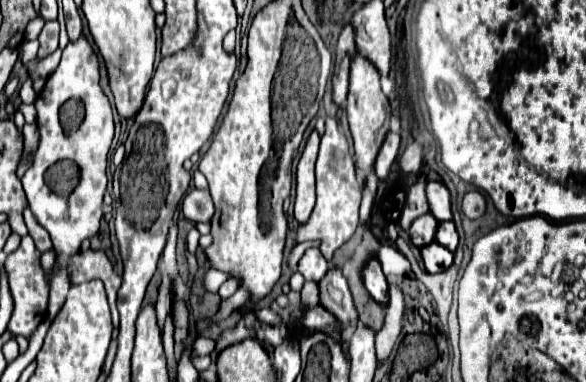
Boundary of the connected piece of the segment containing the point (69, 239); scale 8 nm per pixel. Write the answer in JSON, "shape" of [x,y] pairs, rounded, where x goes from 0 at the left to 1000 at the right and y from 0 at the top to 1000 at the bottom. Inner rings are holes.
{"shape":[[[142,89],[131,110],[118,110],[106,131],[106,147],[97,183],[80,204],[67,257],[63,257],[63,330],[70,351],[67,393],[60,403],[60,419],[53,440],[39,461],[39,497],[46,508],[46,529],[67,576],[67,586],[87,613],[90,649],[97,660],[97,696],[104,702],[90,733],[87,733],[87,770],[84,770],[84,838],[97,827],[104,812],[114,759],[121,754],[114,728],[114,696],[118,670],[128,665],[145,623],[155,623],[169,602],[169,581],[176,571],[176,508],[183,492],[183,403],[193,372],[193,288],[186,272],[186,257],[172,236],[172,173],[171,149]],[[118,257],[135,257],[145,280],[145,306],[131,340],[113,351],[104,340],[101,285],[104,272]],[[94,419],[128,419],[138,440],[138,476],[128,492],[128,503],[114,518],[97,513],[78,484],[75,461],[84,429],[94,429]]]}

